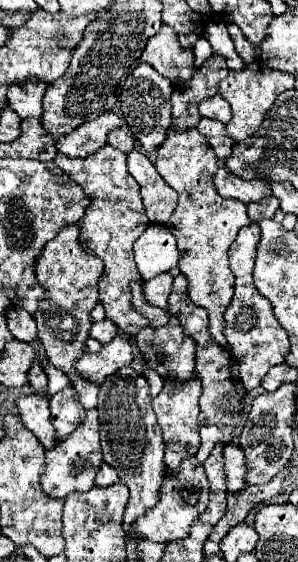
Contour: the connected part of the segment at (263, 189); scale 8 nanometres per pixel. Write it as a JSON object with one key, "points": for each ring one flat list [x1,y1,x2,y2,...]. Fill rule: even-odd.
{"points":[[219,167,213,181,215,181,215,189,217,189,217,193,221,197,237,199,237,201,241,201,245,205,255,203,255,201,259,201,259,199,263,199,263,197,267,197,271,193,269,183,265,183,261,179,245,181,245,179,233,177,225,167]]}

